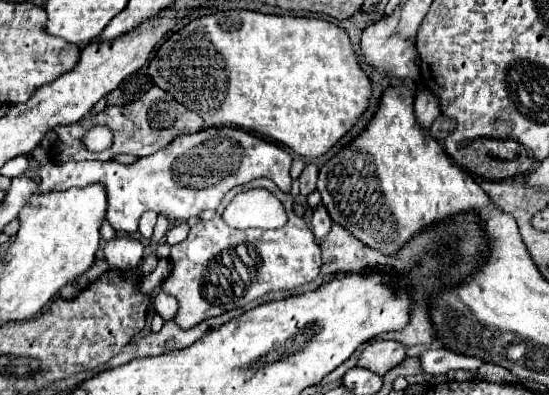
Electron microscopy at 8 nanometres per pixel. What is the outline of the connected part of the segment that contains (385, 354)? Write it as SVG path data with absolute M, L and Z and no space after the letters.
M375 341L369 343L359 355L357 367L365 367L377 375L385 375L389 369L405 359L405 345L397 341Z

